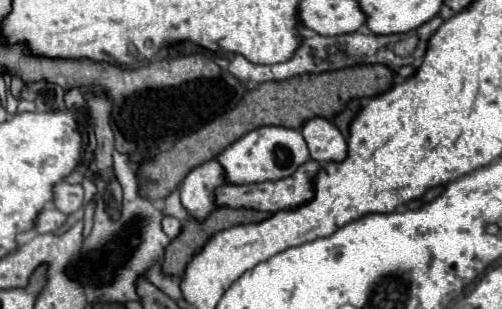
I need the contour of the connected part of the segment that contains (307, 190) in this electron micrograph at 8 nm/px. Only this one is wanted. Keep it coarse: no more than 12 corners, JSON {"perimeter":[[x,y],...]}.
{"perimeter":[[311,159],[281,181],[223,185],[221,207],[269,213],[315,197],[321,165]]}

